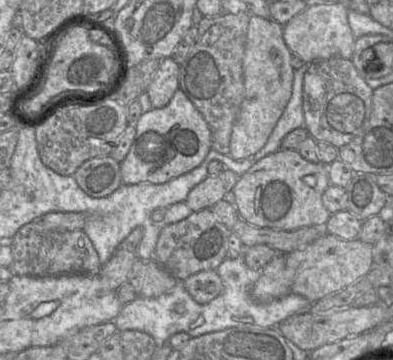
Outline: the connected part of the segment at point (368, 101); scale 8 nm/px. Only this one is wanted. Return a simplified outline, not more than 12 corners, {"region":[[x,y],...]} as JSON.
{"region":[[350,59],[310,64],[304,127],[339,149],[369,124],[373,92]]}

